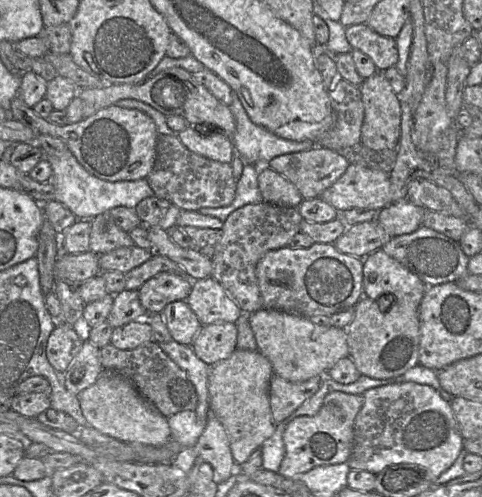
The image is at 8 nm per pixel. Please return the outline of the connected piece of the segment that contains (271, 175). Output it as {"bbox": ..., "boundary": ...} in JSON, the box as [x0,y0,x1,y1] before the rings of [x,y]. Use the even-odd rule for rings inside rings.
{"bbox":[258,165,303,208],"boundary":[[[268,165],[259,170],[258,187],[267,203],[297,208],[303,200],[295,185]]]}

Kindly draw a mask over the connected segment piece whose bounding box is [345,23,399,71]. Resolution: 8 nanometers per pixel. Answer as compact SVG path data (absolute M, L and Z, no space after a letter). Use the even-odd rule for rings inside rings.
M367 23L346 27L345 35L353 49L372 59L378 71L396 66L399 59L396 39L380 35Z

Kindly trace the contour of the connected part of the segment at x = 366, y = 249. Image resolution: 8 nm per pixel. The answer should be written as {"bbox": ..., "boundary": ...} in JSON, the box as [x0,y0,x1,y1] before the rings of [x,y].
{"bbox":[334,220,391,259],"boundary":[[[373,220],[347,227],[334,245],[342,253],[363,259],[362,256],[382,249],[391,238],[377,220]]]}

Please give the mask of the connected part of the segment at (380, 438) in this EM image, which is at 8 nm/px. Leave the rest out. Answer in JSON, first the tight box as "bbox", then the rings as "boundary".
{"bbox":[348,382,463,481],"boundary":[[[413,382],[389,384],[367,390],[363,398],[364,404],[354,421],[353,448],[348,459],[350,469],[377,475],[390,465],[414,464],[424,468],[434,481],[452,466],[463,449],[463,439],[450,403],[431,386]]]}

